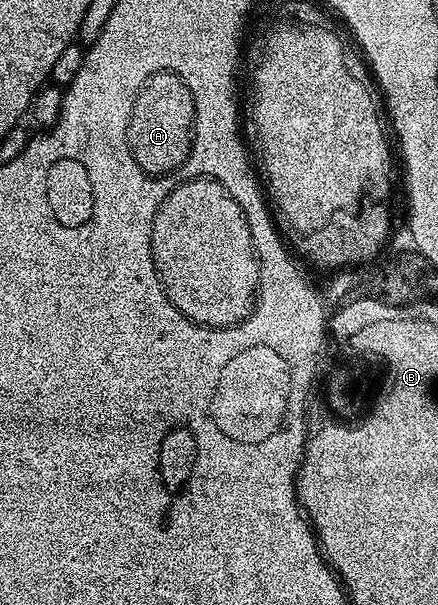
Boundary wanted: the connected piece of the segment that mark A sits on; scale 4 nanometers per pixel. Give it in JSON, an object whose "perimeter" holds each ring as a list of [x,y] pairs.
{"perimeter":[[[155,74],[138,92],[130,116],[128,148],[147,174],[172,176],[183,167],[192,151],[192,135],[196,128],[196,109],[192,89],[178,74]]]}

